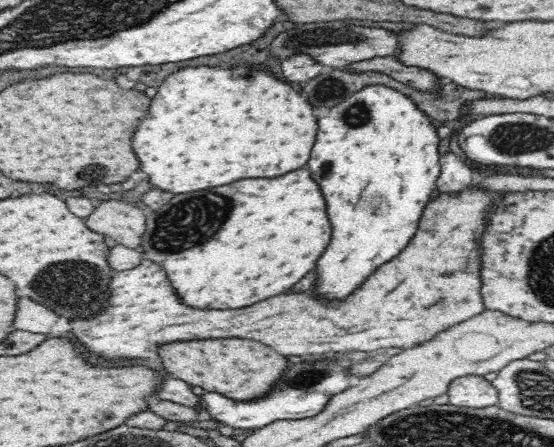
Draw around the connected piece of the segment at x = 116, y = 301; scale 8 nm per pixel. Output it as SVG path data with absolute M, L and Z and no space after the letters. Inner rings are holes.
M474 183L466 186L462 193L440 192L438 197L432 199L426 205L420 229L416 231L416 237L410 239L410 245L394 257L394 261L388 261L382 265L382 269L376 269L374 275L366 277L366 281L352 293L346 301L322 301L316 297L314 291L306 293L282 293L278 297L270 297L266 301L260 301L258 305L250 305L244 309L190 309L182 300L178 301L178 295L174 293L174 287L170 284L166 271L162 266L152 260L144 260L126 271L115 272L110 279L110 301L106 303L106 309L100 313L94 313L94 317L84 317L78 321L72 321L72 331L76 339L96 353L102 361L114 361L114 359L155 359L158 356L158 349L162 343L176 343L176 341L202 341L204 339L226 339L226 337L242 337L242 339L254 339L264 345L270 345L272 349L278 349L282 355L318 355L326 351L374 351L383 352L384 347L414 348L433 338L441 332L440 327L434 325L398 325L398 317L408 315L410 307L416 307L424 311L430 303L436 303L440 299L448 299L448 303L456 303L462 293L468 293L472 299L472 317L485 310L483 297L480 289L482 278L480 267L482 267L482 233L486 231L486 217L488 207L498 203L500 191L482 191L476 188Z

